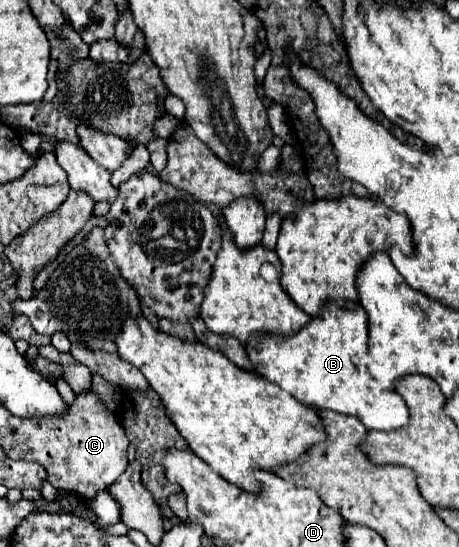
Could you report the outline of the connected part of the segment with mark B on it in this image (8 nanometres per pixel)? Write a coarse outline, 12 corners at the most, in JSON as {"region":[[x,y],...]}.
{"region":[[327,307],[297,335],[255,335],[255,369],[369,431],[409,409],[367,369],[367,313]]}

